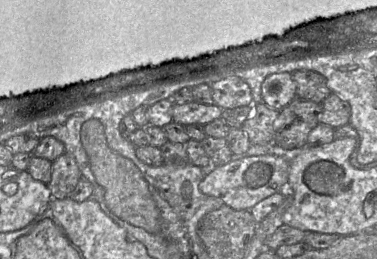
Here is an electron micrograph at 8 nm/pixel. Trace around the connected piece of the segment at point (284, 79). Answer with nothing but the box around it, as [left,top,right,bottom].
[261,73,296,111]

